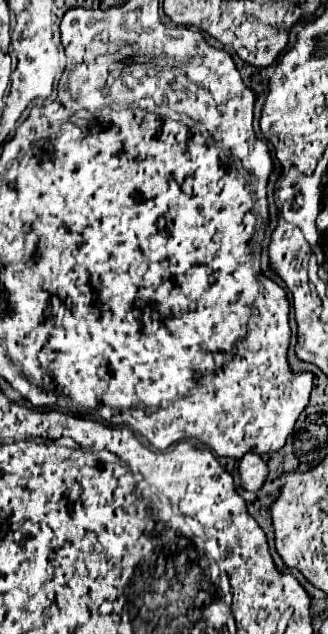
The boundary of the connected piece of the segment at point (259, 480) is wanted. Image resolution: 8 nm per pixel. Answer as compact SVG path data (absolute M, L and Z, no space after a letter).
M245 454L239 460L239 474L241 474L241 484L245 490L249 492L257 492L263 488L269 468L267 464L261 460L259 454Z

